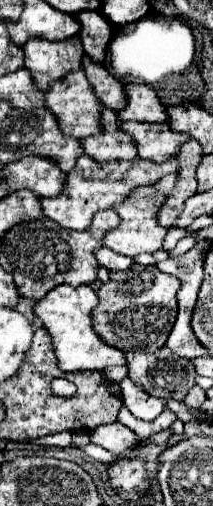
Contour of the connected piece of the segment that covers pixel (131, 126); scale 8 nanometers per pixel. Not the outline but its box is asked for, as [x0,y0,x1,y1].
[121,121,191,163]

